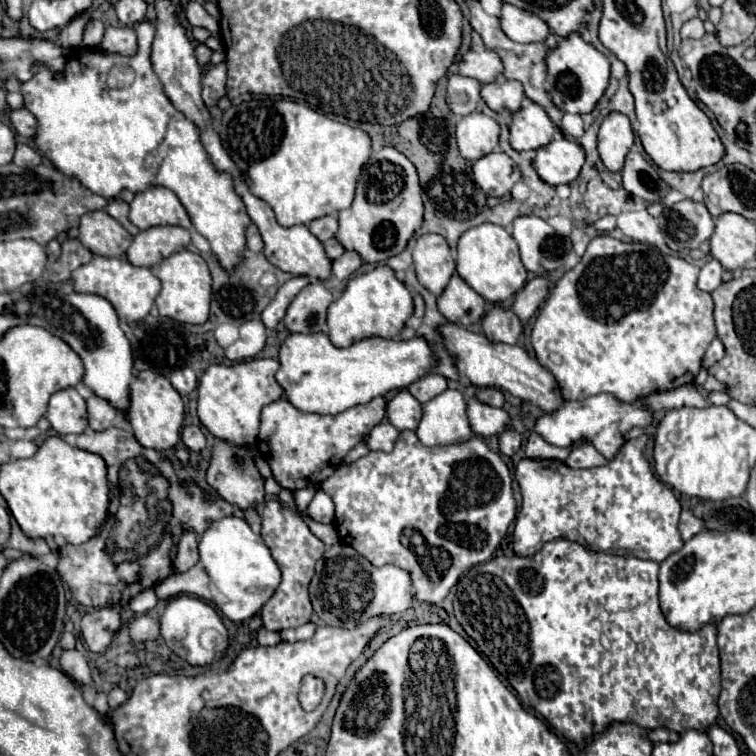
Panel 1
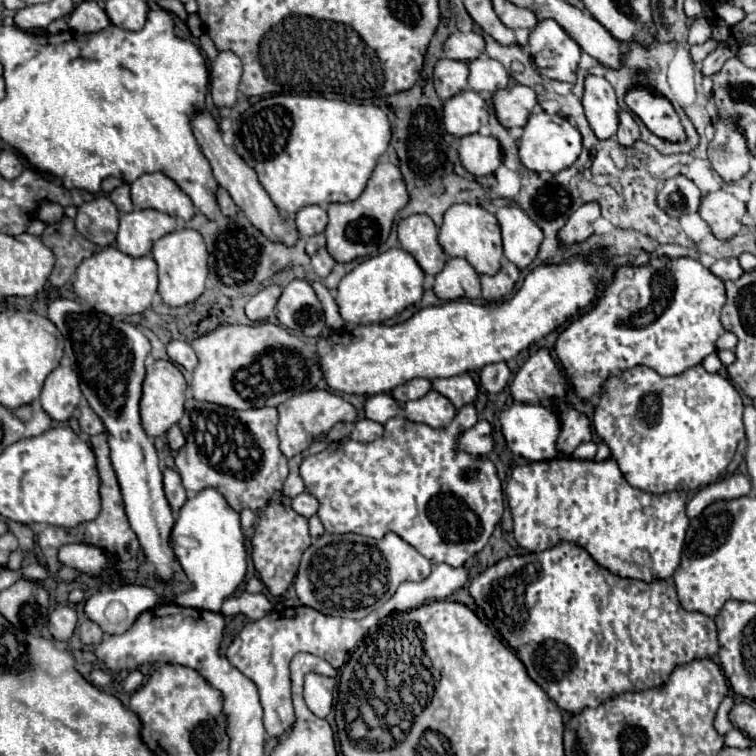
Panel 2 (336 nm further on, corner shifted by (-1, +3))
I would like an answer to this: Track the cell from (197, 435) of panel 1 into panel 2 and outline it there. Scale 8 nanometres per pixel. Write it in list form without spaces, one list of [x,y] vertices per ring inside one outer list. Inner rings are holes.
[[[173,426],[169,432],[167,432],[167,444],[171,450],[179,450],[185,446],[185,436],[181,432],[179,426]]]

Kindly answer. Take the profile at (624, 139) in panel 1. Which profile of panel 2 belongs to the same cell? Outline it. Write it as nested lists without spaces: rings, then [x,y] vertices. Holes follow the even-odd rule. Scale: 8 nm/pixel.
[[[587,76],[583,108],[591,130],[599,140],[607,140],[617,134],[619,128],[619,104],[613,86],[601,76]]]

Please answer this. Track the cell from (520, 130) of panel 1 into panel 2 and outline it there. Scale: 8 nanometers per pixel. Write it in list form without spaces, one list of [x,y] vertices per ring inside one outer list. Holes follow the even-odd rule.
[[[511,84],[509,88],[503,88],[501,92],[493,94],[493,106],[499,124],[509,130],[527,124],[529,114],[537,106],[537,100],[531,88],[523,84]]]

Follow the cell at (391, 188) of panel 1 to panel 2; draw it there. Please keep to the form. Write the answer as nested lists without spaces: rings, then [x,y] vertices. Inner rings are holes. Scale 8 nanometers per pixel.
[[[379,162],[363,190],[363,194],[349,204],[329,204],[329,224],[325,228],[327,250],[337,262],[351,262],[355,258],[373,256],[379,252],[389,238],[391,226],[399,210],[403,210],[409,202],[409,194],[403,182],[399,168],[391,162]]]

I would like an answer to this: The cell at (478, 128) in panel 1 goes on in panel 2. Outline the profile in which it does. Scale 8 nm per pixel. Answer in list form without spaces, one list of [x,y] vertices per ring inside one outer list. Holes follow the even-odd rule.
[[[465,90],[445,102],[443,124],[449,134],[463,138],[479,132],[481,126],[489,124],[487,102],[473,90]]]

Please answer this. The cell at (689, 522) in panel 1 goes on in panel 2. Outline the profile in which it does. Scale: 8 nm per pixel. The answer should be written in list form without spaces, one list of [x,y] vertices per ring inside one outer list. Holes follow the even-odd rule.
[[[733,474],[715,484],[709,484],[707,488],[701,488],[687,504],[687,518],[691,518],[691,520],[697,518],[713,502],[733,500],[733,498],[741,498],[741,496],[749,496],[749,494],[751,494],[749,480],[743,474]]]

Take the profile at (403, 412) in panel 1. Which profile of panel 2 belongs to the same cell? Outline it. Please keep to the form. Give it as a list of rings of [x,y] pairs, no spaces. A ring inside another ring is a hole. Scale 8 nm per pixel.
[[[375,394],[369,396],[365,402],[365,414],[369,420],[385,424],[389,418],[401,416],[403,414],[403,406],[401,402],[397,402],[391,394]]]

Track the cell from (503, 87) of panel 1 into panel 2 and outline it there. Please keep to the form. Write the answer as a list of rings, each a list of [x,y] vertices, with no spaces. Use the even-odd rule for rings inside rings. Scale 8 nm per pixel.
[[[479,56],[469,64],[469,88],[473,92],[495,94],[501,88],[509,86],[509,72],[497,64],[497,60],[481,60],[489,56]]]

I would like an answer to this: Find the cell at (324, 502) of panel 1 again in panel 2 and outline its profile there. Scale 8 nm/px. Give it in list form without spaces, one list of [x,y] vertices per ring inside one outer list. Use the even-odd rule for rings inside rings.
[[[303,492],[303,494],[299,494],[299,496],[295,496],[295,498],[293,498],[293,502],[291,502],[291,508],[293,508],[297,514],[301,514],[301,516],[305,516],[305,518],[311,518],[311,516],[317,512],[317,508],[319,508],[319,502],[317,502],[317,498],[315,498],[313,494],[309,494],[309,492]]]

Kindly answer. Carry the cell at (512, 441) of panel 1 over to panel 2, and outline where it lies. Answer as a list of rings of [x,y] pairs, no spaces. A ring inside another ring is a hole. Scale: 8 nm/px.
[[[479,420],[473,428],[469,428],[469,432],[463,432],[459,436],[457,446],[473,456],[487,456],[495,450],[491,424],[487,420]]]

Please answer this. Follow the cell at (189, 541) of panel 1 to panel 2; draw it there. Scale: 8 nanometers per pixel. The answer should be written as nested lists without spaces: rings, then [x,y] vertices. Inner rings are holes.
[[[167,468],[167,470],[163,472],[163,486],[165,486],[165,496],[167,496],[167,500],[169,500],[169,506],[171,506],[173,514],[177,516],[179,510],[181,510],[181,506],[183,506],[185,500],[187,500],[187,490],[183,488],[181,478],[177,476],[177,472],[171,470],[171,468]]]

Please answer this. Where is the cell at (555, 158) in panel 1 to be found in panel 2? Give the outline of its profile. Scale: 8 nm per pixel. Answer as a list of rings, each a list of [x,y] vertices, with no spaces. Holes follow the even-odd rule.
[[[547,112],[543,114],[531,114],[529,122],[523,128],[523,138],[519,140],[519,160],[523,162],[525,168],[533,172],[551,172],[557,174],[565,168],[569,168],[579,152],[581,152],[581,134],[579,130],[569,124],[569,120],[561,116],[551,116]]]

